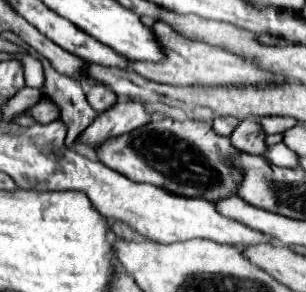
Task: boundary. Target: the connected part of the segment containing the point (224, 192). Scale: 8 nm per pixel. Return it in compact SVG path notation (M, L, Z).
M194 119L150 121L148 125L106 141L98 151L98 159L118 173L138 183L150 183L182 197L202 197L206 201L220 201L238 193L244 171L234 157L238 151L228 137L212 131L210 123Z

